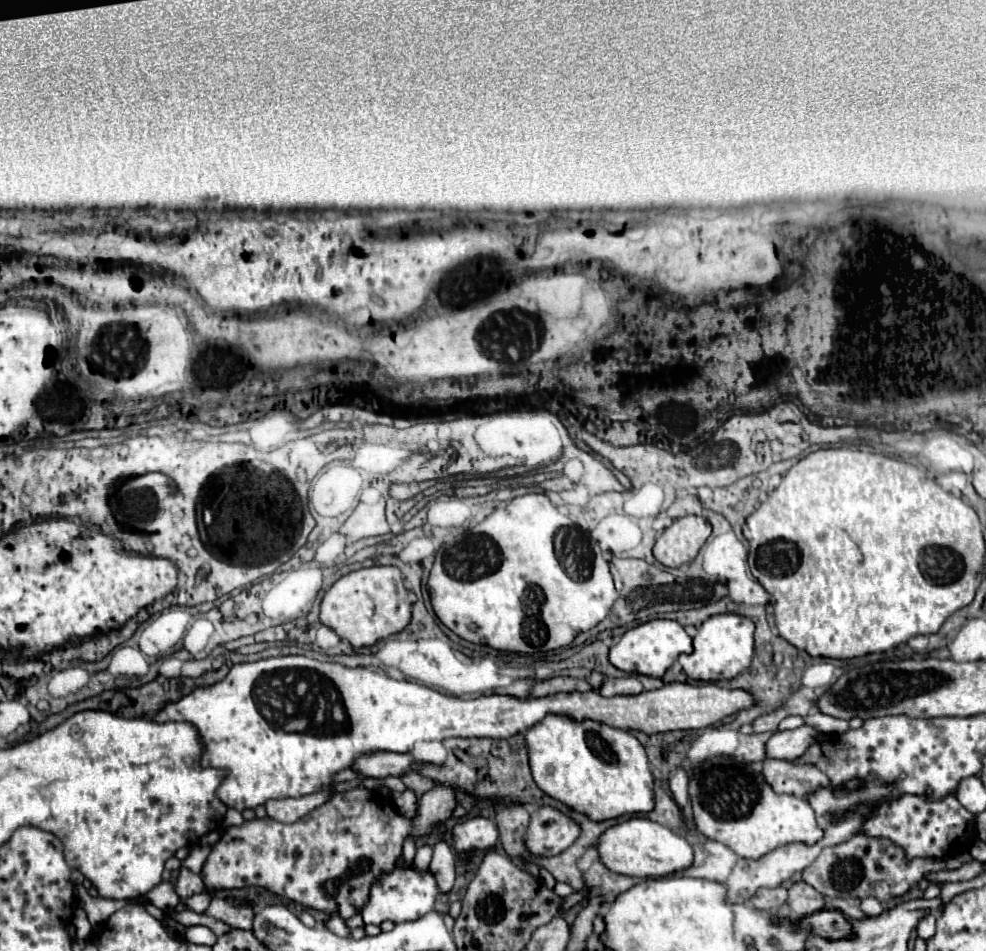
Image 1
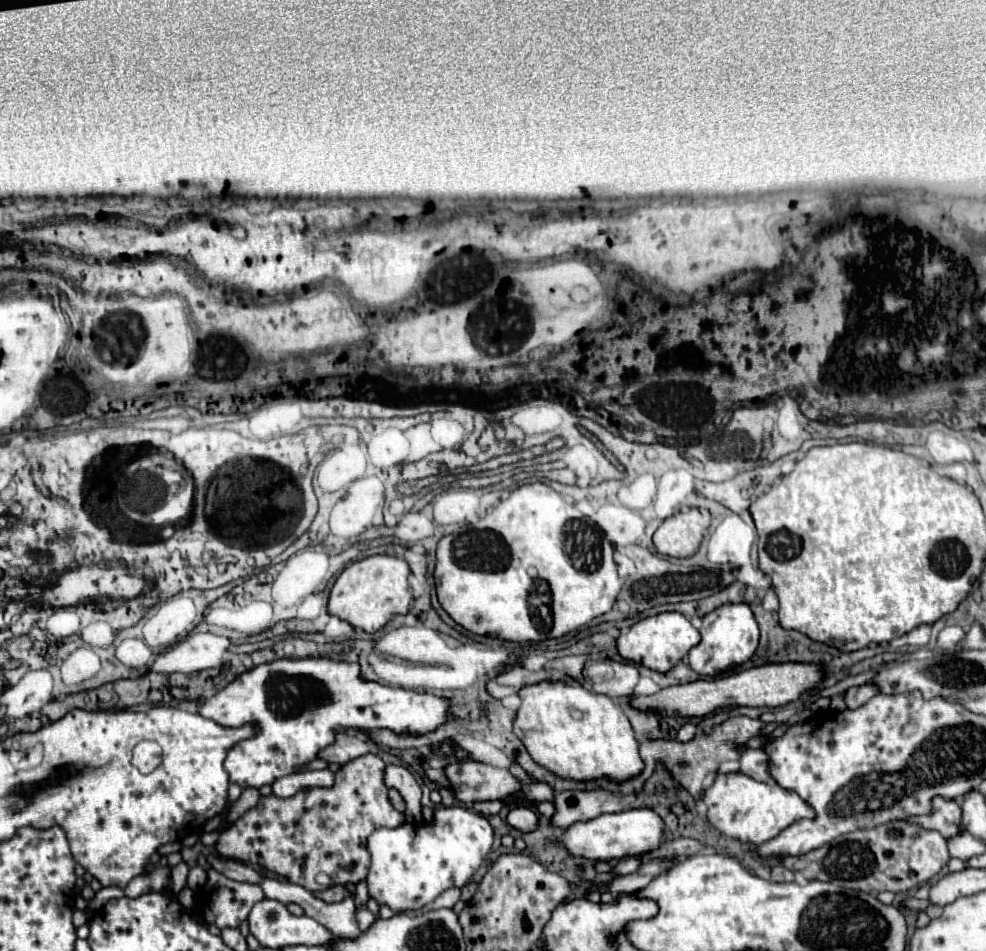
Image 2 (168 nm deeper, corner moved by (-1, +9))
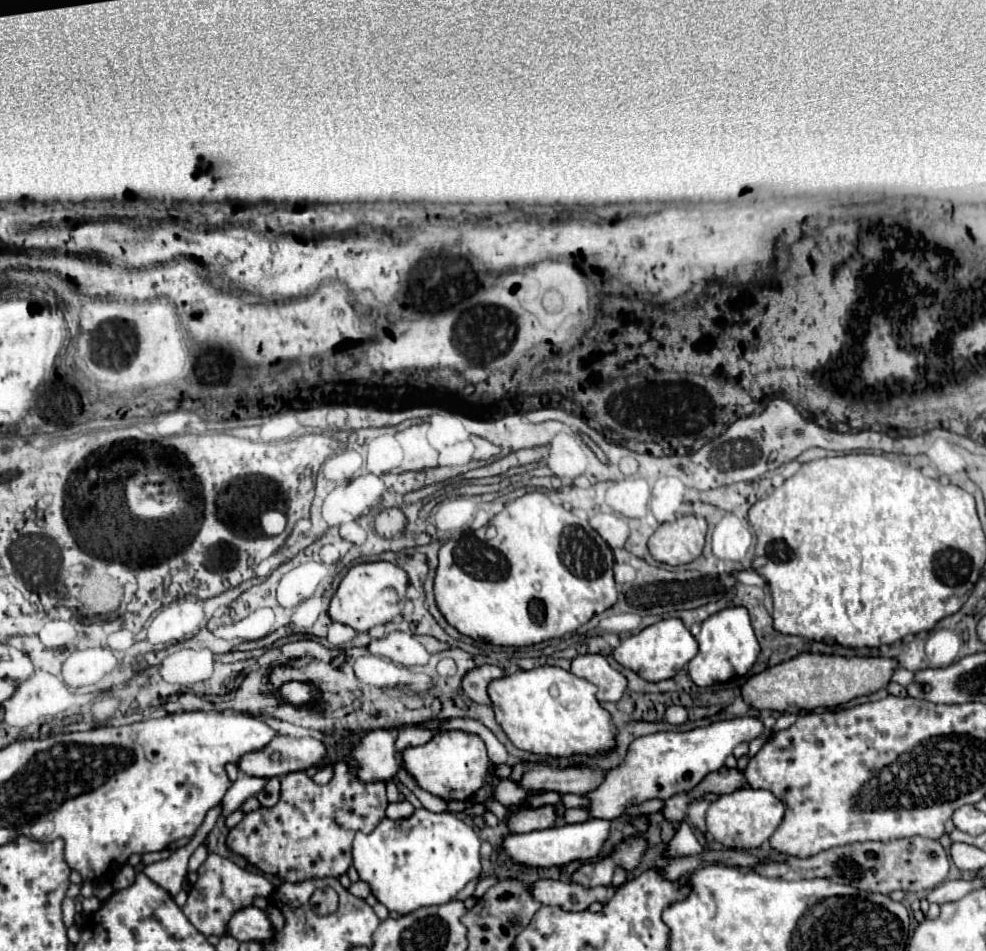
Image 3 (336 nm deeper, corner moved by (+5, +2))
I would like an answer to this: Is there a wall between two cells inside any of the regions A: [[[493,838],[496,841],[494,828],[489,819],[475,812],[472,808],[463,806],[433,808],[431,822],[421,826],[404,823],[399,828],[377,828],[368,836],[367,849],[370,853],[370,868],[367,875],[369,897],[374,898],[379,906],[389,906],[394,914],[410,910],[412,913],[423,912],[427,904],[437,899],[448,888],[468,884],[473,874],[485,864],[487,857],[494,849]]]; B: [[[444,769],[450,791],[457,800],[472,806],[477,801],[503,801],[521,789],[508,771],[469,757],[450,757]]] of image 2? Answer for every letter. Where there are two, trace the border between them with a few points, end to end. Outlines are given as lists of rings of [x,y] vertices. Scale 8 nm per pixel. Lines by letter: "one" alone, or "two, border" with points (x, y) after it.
A: one
B: one

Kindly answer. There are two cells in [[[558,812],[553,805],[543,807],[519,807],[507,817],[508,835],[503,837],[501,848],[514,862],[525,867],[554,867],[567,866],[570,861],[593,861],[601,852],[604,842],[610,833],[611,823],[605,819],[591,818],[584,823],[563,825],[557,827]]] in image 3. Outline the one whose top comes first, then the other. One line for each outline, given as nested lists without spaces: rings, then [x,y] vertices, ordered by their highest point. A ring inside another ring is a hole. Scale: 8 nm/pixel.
[[[553,805],[543,807],[519,807],[517,811],[509,813],[507,827],[512,833],[530,833],[530,831],[556,827],[558,812]]]
[[[591,818],[584,823],[563,825],[549,829],[530,831],[530,833],[509,833],[503,837],[501,848],[514,862],[525,867],[554,867],[567,866],[570,861],[593,861],[601,852],[604,842],[610,833],[611,823],[605,819]]]

